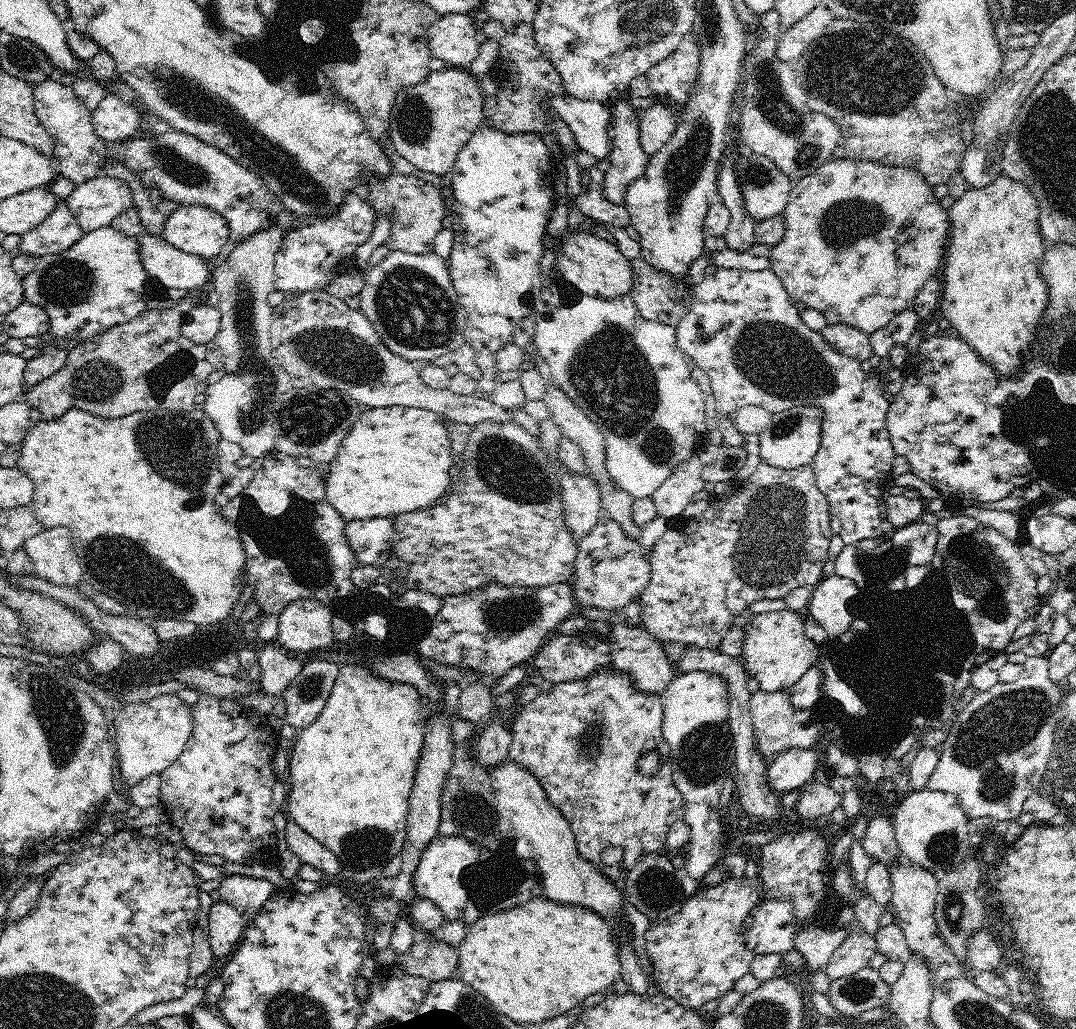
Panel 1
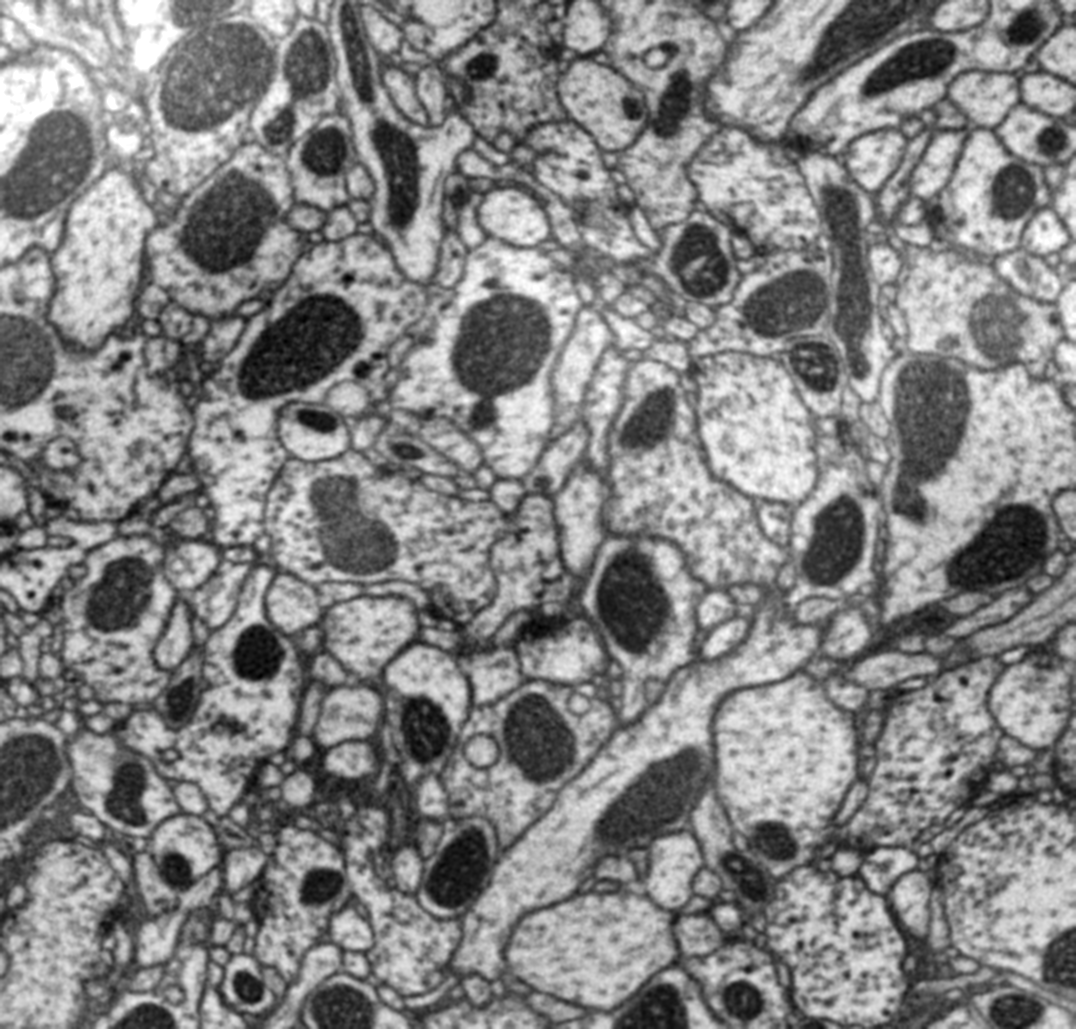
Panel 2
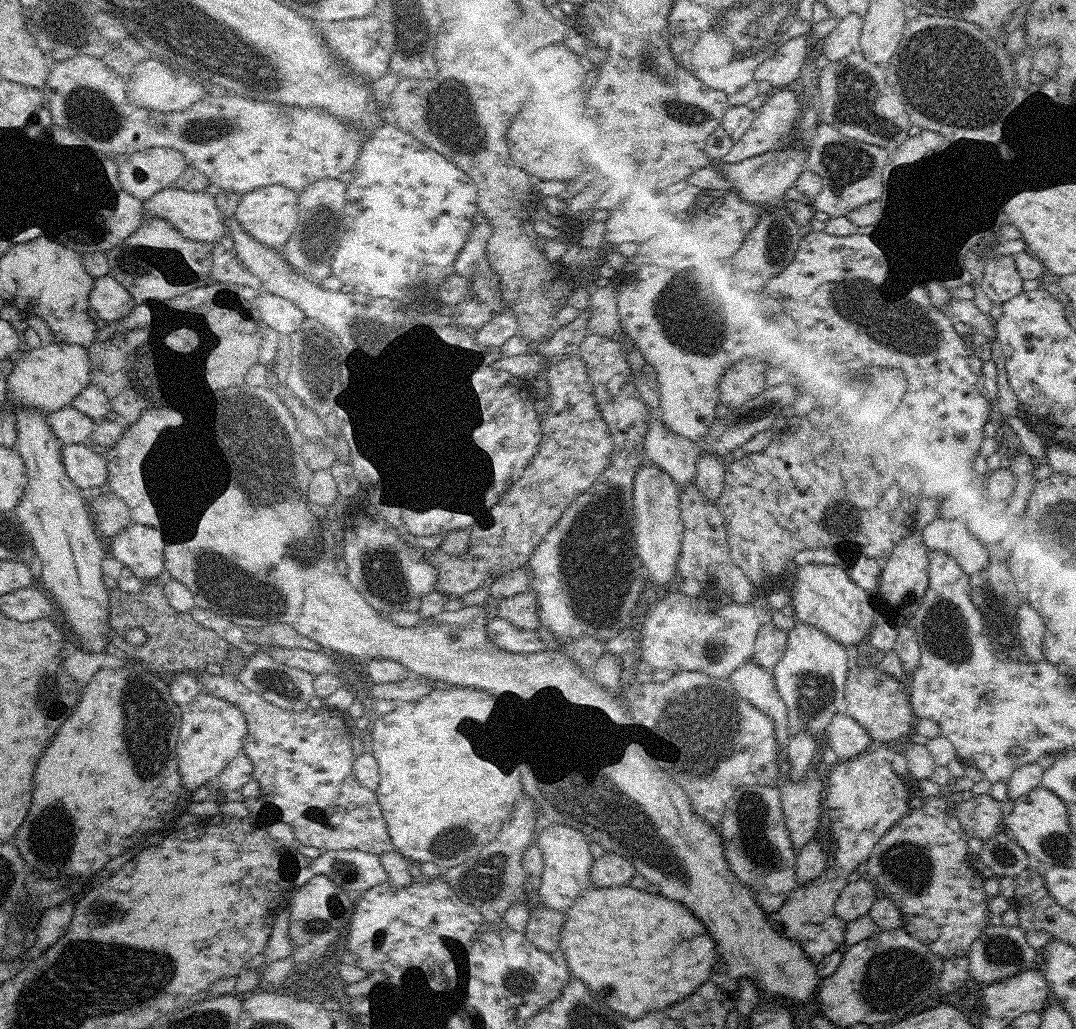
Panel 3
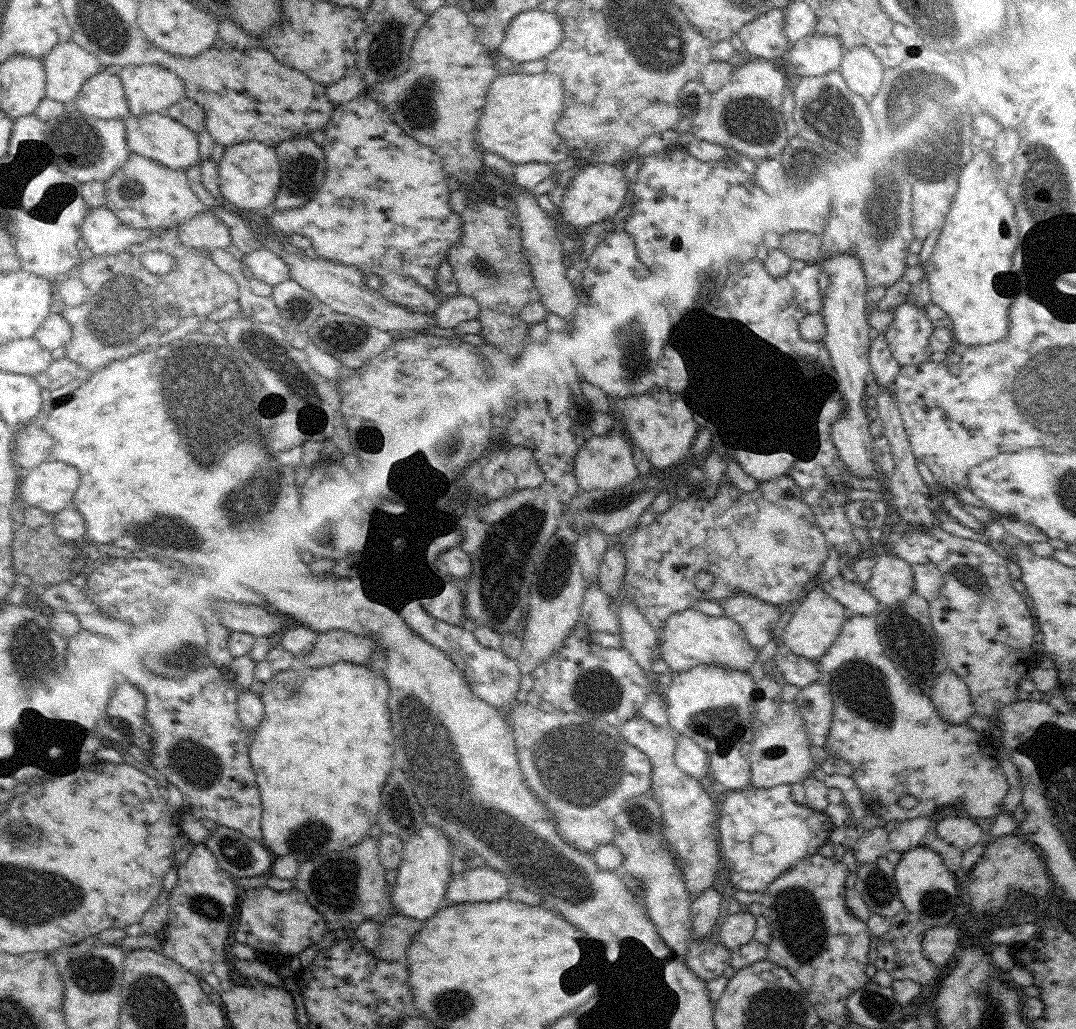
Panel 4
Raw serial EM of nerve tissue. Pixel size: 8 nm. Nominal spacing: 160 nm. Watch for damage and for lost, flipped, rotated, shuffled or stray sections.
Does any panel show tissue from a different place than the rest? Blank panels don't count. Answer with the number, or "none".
none

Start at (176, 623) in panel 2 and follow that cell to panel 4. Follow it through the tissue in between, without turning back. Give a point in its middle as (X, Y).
(948, 694)

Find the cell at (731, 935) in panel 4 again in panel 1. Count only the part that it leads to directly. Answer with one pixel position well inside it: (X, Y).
(772, 930)

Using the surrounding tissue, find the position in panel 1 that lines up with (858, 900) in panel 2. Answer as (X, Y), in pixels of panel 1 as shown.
(278, 931)

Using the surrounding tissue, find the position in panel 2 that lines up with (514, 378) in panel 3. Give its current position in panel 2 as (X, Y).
(698, 358)

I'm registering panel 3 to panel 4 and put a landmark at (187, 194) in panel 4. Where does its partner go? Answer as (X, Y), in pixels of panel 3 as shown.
(206, 254)

